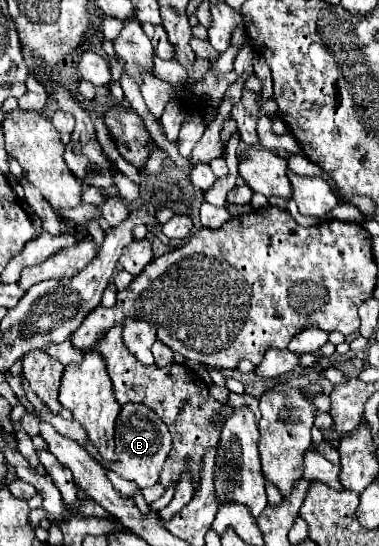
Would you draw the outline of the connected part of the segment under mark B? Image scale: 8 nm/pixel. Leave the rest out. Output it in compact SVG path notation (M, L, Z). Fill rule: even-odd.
M127 402L125 404L125 422L119 424L115 430L115 446L117 446L115 452L119 460L109 464L109 470L117 472L125 480L137 482L139 488L149 488L157 484L159 480L163 462L171 450L171 434L165 422L153 410L149 410L149 406Z

